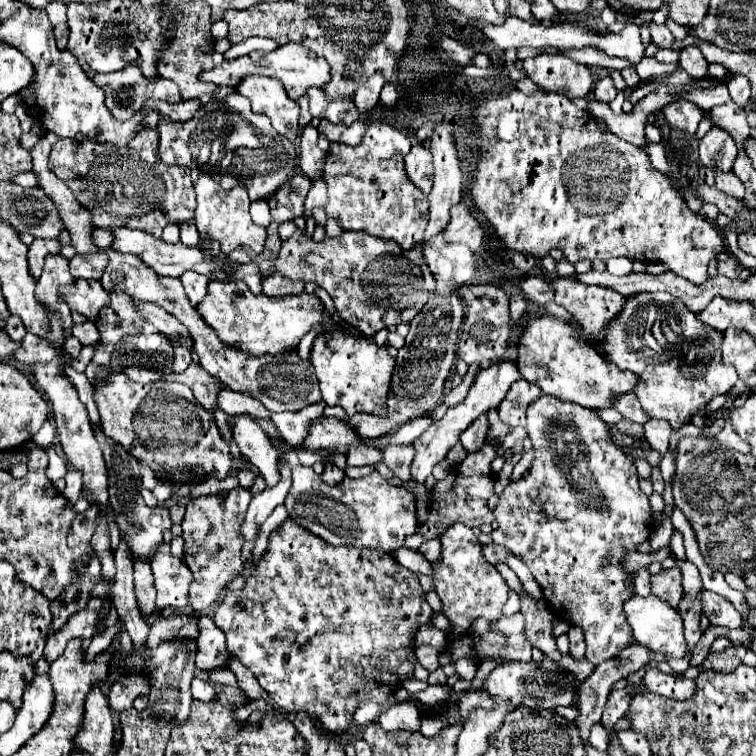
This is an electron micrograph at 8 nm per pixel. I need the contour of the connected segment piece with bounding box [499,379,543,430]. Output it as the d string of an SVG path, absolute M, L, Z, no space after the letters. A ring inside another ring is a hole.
M525 379L515 381L515 385L509 389L507 397L499 405L499 417L510 430L517 426L525 426L527 407L539 399L543 391L535 387L533 383L527 383Z

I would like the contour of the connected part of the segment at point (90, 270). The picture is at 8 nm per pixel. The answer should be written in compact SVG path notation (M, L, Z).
M97 251L91 255L79 255L77 253L69 261L69 271L75 279L101 279L107 261L109 261L109 257L103 251Z

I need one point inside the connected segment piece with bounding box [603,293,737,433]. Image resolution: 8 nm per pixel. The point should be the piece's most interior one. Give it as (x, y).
(658, 337)

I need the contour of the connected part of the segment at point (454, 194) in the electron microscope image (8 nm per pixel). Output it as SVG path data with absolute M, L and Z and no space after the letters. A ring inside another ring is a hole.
M439 123L435 127L435 133L431 137L431 155L433 155L433 165L435 165L435 175L433 175L433 189L429 193L429 227L425 231L425 239L433 239L435 235L443 233L445 227L449 225L449 209L457 205L463 197L463 173L459 165L459 155L453 145L453 125L451 123Z

